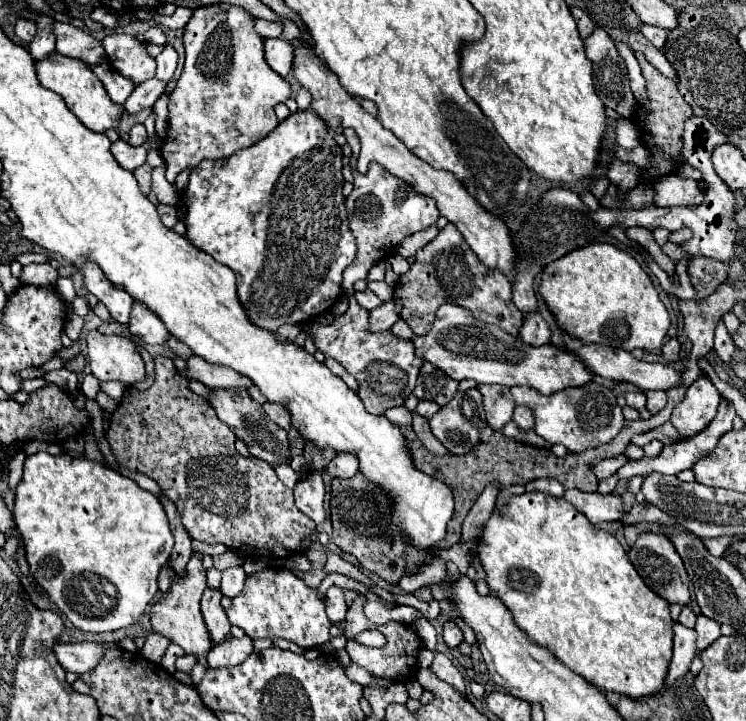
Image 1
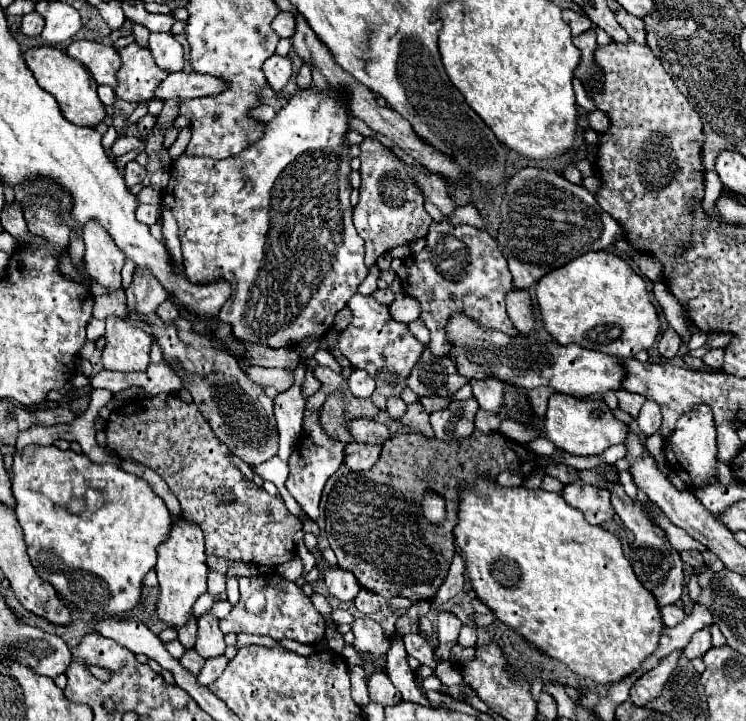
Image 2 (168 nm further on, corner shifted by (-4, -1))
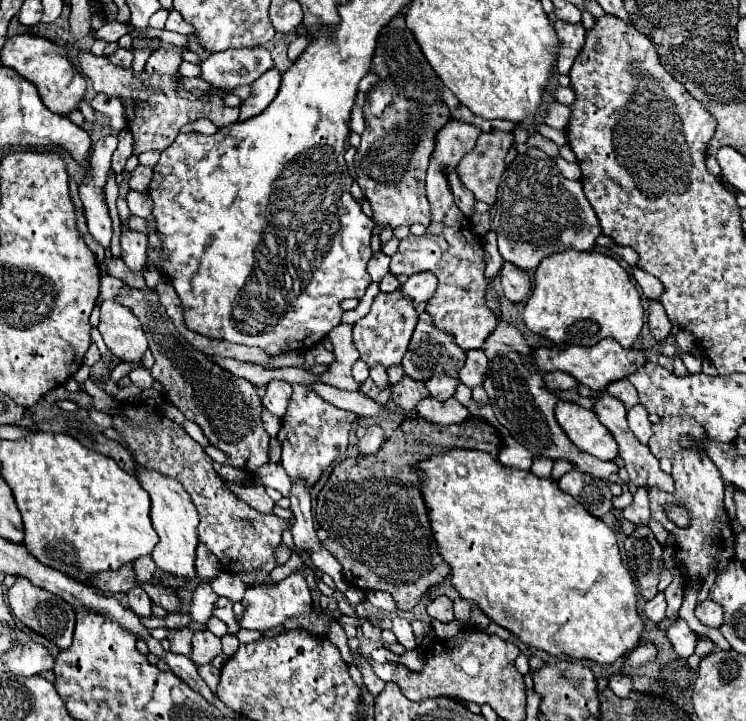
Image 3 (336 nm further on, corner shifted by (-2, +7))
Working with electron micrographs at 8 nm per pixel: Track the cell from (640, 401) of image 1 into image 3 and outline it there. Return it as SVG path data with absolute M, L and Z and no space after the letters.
M627 378L617 380L617 382L613 382L613 384L607 384L607 388L605 388L605 390L607 390L611 396L619 398L619 400L625 404L625 408L627 408L627 410L631 410L631 408L639 402L637 392L635 392L633 384L631 384Z

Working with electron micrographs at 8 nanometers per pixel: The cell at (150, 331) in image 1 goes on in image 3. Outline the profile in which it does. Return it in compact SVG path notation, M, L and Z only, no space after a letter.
M123 230L121 232L121 258L131 270L145 272L147 264L147 234L137 230Z

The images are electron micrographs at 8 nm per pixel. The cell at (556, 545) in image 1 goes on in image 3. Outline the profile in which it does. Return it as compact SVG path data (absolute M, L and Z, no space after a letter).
M467 448L433 454L413 468L421 480L421 494L439 556L451 566L453 588L461 598L477 604L491 622L551 656L585 658L597 664L615 662L639 642L643 622L637 614L637 590L621 562L613 530L559 490L555 480L507 468L491 454Z

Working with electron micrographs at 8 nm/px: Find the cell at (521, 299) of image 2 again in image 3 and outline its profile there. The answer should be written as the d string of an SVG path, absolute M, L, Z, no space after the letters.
M503 262L503 268L499 272L501 278L501 286L503 286L503 294L511 300L511 302L521 302L529 290L531 290L531 280L529 274L521 268L517 268L511 262Z

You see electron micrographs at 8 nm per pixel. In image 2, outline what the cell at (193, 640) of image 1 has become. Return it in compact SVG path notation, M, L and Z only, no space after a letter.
M177 520L171 528L171 536L161 548L157 548L157 578L159 578L159 600L157 614L167 626L177 630L177 640L185 648L193 648L197 638L197 618L193 616L195 600L207 590L207 562L205 562L203 532L187 520Z

